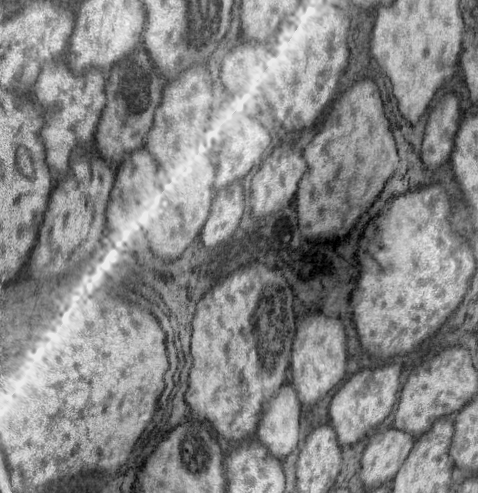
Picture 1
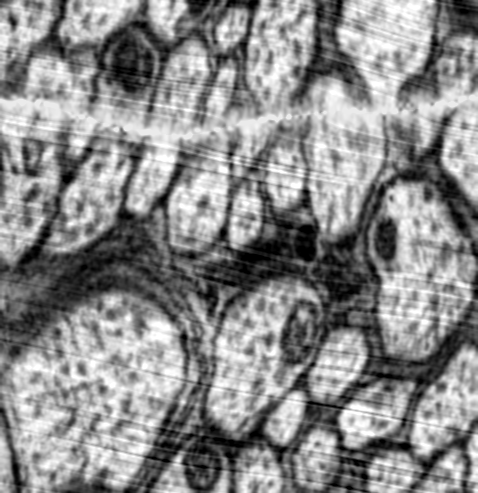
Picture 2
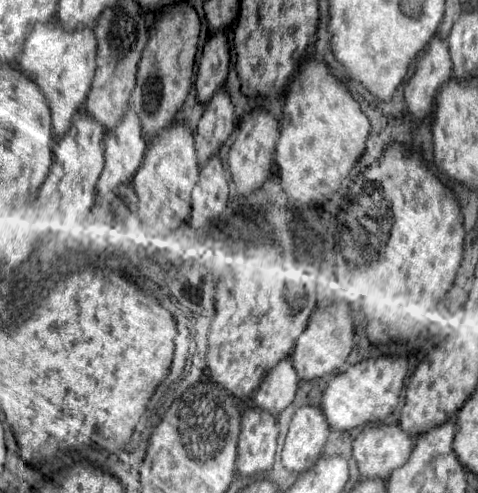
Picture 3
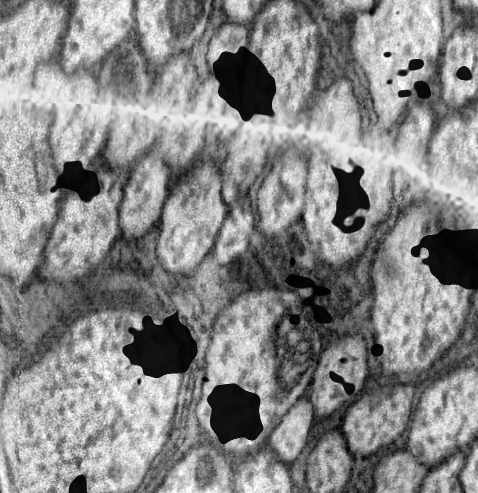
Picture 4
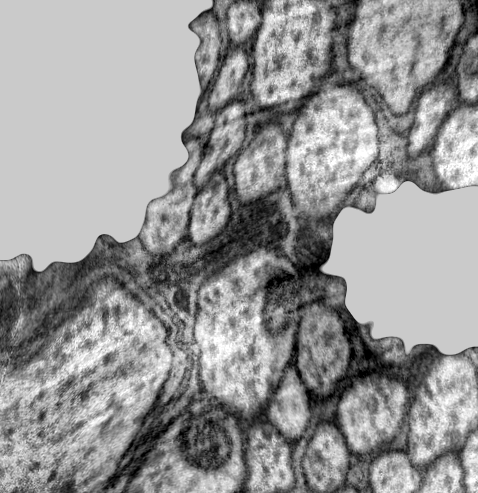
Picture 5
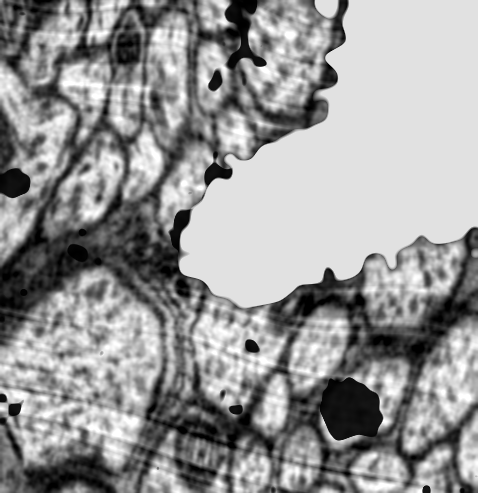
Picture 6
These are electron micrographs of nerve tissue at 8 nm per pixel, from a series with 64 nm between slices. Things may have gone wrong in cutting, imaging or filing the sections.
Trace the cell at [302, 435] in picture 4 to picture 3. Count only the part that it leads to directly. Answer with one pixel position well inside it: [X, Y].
[279, 388]

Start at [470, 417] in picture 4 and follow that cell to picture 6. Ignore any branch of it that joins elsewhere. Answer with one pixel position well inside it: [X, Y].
[454, 376]

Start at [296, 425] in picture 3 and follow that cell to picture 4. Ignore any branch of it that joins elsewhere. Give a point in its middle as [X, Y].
[328, 468]

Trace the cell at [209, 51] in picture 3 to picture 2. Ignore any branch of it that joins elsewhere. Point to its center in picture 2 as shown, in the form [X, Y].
[223, 91]

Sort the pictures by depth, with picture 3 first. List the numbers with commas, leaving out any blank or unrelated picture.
3, 6, 5, 2, 1, 4

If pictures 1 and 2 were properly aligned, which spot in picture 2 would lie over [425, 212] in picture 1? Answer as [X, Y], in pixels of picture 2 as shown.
[417, 208]

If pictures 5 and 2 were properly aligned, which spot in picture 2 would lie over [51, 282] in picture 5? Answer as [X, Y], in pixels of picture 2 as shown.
[45, 264]

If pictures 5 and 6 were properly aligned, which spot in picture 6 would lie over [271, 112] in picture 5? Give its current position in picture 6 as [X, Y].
[282, 127]

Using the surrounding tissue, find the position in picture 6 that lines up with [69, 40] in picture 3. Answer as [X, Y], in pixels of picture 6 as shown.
[91, 56]

